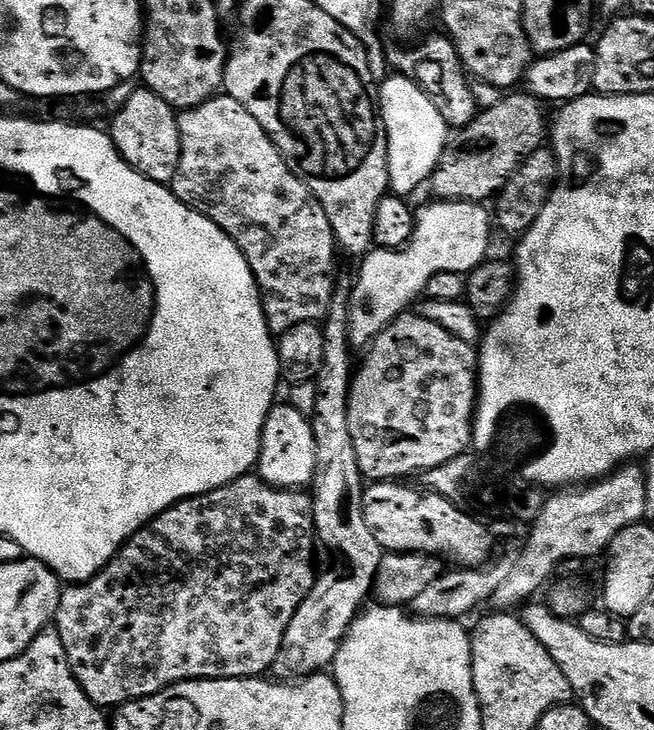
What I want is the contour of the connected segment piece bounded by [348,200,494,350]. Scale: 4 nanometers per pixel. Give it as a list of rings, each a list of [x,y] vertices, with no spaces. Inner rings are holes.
[[[436,200],[431,203],[416,212],[416,229],[407,248],[376,248],[359,261],[360,273],[356,276],[356,285],[351,285],[348,304],[348,338],[353,349],[367,349],[373,338],[382,334],[382,330],[386,330],[386,326],[390,326],[399,316],[405,315],[411,309],[408,307],[412,303],[413,307],[425,295],[430,278],[434,278],[434,274],[442,274],[442,270],[467,274],[489,259],[488,243],[492,240],[492,232],[494,233],[494,220],[489,209],[488,212],[484,209],[487,207],[483,203],[470,200]]]

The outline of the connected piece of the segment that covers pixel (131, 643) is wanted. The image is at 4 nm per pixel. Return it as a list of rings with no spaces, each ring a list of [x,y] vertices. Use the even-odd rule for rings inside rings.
[[[249,474],[249,475],[247,475],[247,476],[239,476],[239,477],[238,477],[238,478],[237,478],[237,480],[235,480],[235,481],[234,481],[234,482],[230,482],[230,483],[229,483],[229,484],[227,484],[227,485],[226,485],[226,486],[222,486],[222,487],[221,487],[221,488],[215,488],[215,490],[213,490],[213,492],[207,492],[207,493],[206,493],[206,494],[202,494],[202,495],[201,495],[201,496],[192,496],[192,497],[190,497],[190,499],[188,499],[188,500],[180,500],[180,501],[179,501],[179,502],[178,502],[178,503],[176,503],[176,504],[175,504],[175,506],[174,506],[174,507],[172,507],[172,508],[168,508],[168,509],[166,509],[166,510],[165,510],[165,512],[164,512],[164,513],[162,513],[162,515],[160,515],[160,516],[157,516],[157,517],[156,517],[156,519],[155,519],[155,520],[152,520],[152,521],[150,521],[150,523],[148,523],[148,524],[145,524],[145,525],[144,525],[144,527],[143,527],[143,528],[141,528],[141,529],[140,529],[140,531],[138,531],[138,532],[135,532],[135,534],[133,534],[133,535],[132,535],[132,537],[130,537],[130,538],[129,538],[129,540],[128,540],[128,541],[127,541],[127,542],[126,542],[126,543],[125,543],[125,544],[121,544],[121,546],[120,546],[120,551],[119,551],[119,552],[117,552],[117,553],[116,553],[116,556],[115,556],[115,557],[114,557],[114,558],[113,558],[113,560],[112,560],[112,561],[110,561],[110,563],[108,563],[108,564],[107,564],[107,565],[106,565],[106,567],[104,567],[104,569],[103,569],[103,570],[102,570],[102,571],[100,571],[100,573],[99,573],[99,574],[97,574],[97,575],[96,575],[96,576],[92,576],[92,577],[91,577],[91,578],[89,578],[89,580],[86,580],[86,581],[83,581],[83,582],[76,582],[76,583],[73,583],[73,584],[72,584],[72,585],[71,585],[71,586],[68,586],[68,587],[65,587],[65,588],[64,588],[64,589],[63,589],[63,591],[61,591],[61,594],[60,594],[60,605],[59,605],[59,606],[58,606],[58,610],[57,610],[57,611],[56,611],[56,619],[55,619],[55,621],[54,621],[54,627],[55,627],[55,629],[56,629],[56,633],[58,633],[58,634],[59,634],[59,636],[60,636],[60,637],[61,637],[61,638],[62,638],[62,646],[66,646],[66,654],[67,654],[67,655],[68,655],[68,661],[69,661],[69,662],[70,662],[70,666],[71,666],[71,667],[72,667],[72,674],[73,674],[73,676],[75,676],[75,677],[76,677],[76,680],[77,680],[77,682],[79,682],[79,683],[80,683],[80,685],[81,685],[81,686],[82,686],[82,690],[83,690],[83,691],[84,691],[84,692],[85,692],[85,694],[87,694],[87,696],[89,696],[89,697],[90,697],[90,699],[92,699],[92,701],[94,701],[94,703],[95,703],[95,704],[96,704],[96,705],[98,705],[98,706],[99,706],[99,707],[100,707],[100,708],[103,708],[103,709],[105,709],[105,710],[115,710],[115,709],[117,709],[117,708],[119,708],[119,707],[120,707],[120,705],[122,705],[122,704],[128,704],[128,703],[130,703],[130,701],[131,701],[131,700],[141,700],[141,699],[142,699],[142,698],[146,698],[146,697],[147,697],[147,696],[153,696],[153,695],[154,695],[154,694],[158,694],[158,693],[159,693],[159,692],[160,692],[160,691],[161,691],[161,690],[162,690],[162,689],[163,689],[163,688],[168,688],[168,687],[170,687],[170,685],[171,685],[171,684],[181,684],[181,683],[182,683],[182,682],[183,682],[183,680],[242,680],[242,679],[245,679],[245,678],[260,678],[260,677],[263,677],[263,676],[264,676],[264,675],[265,675],[265,673],[267,673],[267,672],[268,672],[268,671],[269,671],[269,669],[271,669],[271,666],[272,666],[272,663],[274,663],[274,661],[275,661],[275,660],[276,660],[276,659],[277,659],[277,658],[278,658],[278,654],[279,654],[279,653],[280,653],[280,647],[281,647],[281,646],[282,646],[282,638],[283,638],[283,637],[284,637],[284,635],[285,635],[285,634],[286,634],[286,630],[287,630],[287,629],[288,629],[288,627],[289,627],[289,626],[290,626],[290,622],[291,622],[291,621],[292,621],[292,619],[293,619],[293,618],[294,618],[294,614],[295,614],[295,613],[296,613],[296,611],[297,611],[297,610],[298,610],[298,608],[299,608],[299,607],[300,607],[300,606],[302,606],[302,602],[303,602],[303,601],[304,601],[304,599],[305,599],[305,598],[307,598],[307,597],[308,597],[308,595],[309,595],[309,594],[310,594],[310,592],[311,592],[311,590],[312,590],[312,587],[313,587],[313,586],[314,586],[314,585],[316,585],[316,577],[317,577],[317,575],[318,575],[318,568],[317,568],[317,565],[316,565],[316,568],[315,568],[315,566],[314,566],[314,565],[312,565],[312,544],[313,544],[313,548],[314,548],[314,541],[315,541],[315,540],[316,540],[316,523],[315,523],[315,522],[314,522],[314,518],[313,518],[313,517],[312,517],[312,497],[311,497],[311,495],[309,495],[309,493],[308,493],[308,492],[307,492],[307,491],[304,491],[304,490],[293,490],[293,489],[291,489],[291,488],[275,488],[275,486],[273,486],[273,484],[268,484],[268,483],[267,483],[267,482],[265,482],[265,481],[264,481],[264,480],[261,480],[261,479],[260,479],[260,477],[259,477],[259,475],[256,475],[256,474]]]

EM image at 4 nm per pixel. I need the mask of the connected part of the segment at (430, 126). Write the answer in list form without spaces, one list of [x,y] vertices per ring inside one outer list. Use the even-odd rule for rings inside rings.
[[[392,74],[379,85],[378,107],[384,133],[388,135],[388,187],[395,195],[411,197],[411,192],[431,181],[432,172],[450,144],[450,129],[438,106],[406,76]]]

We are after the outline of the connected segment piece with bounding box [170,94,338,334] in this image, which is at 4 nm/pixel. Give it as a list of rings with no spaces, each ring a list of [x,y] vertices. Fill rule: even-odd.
[[[217,94],[202,106],[183,109],[179,113],[179,118],[182,154],[180,155],[178,174],[170,185],[172,193],[188,208],[193,208],[198,214],[210,218],[210,222],[217,224],[238,246],[238,250],[242,250],[242,254],[254,274],[256,284],[260,288],[260,301],[264,304],[264,317],[273,334],[285,332],[299,324],[315,324],[323,321],[327,317],[328,308],[332,304],[332,298],[336,295],[338,287],[338,281],[336,281],[338,245],[334,230],[330,226],[330,218],[326,218],[326,210],[318,202],[316,195],[290,170],[290,166],[284,160],[282,153],[276,149],[272,139],[266,134],[266,130],[262,130],[258,118],[254,118],[254,114],[250,114],[250,110],[246,110],[246,106],[242,106],[242,102],[238,102],[233,96]]]

